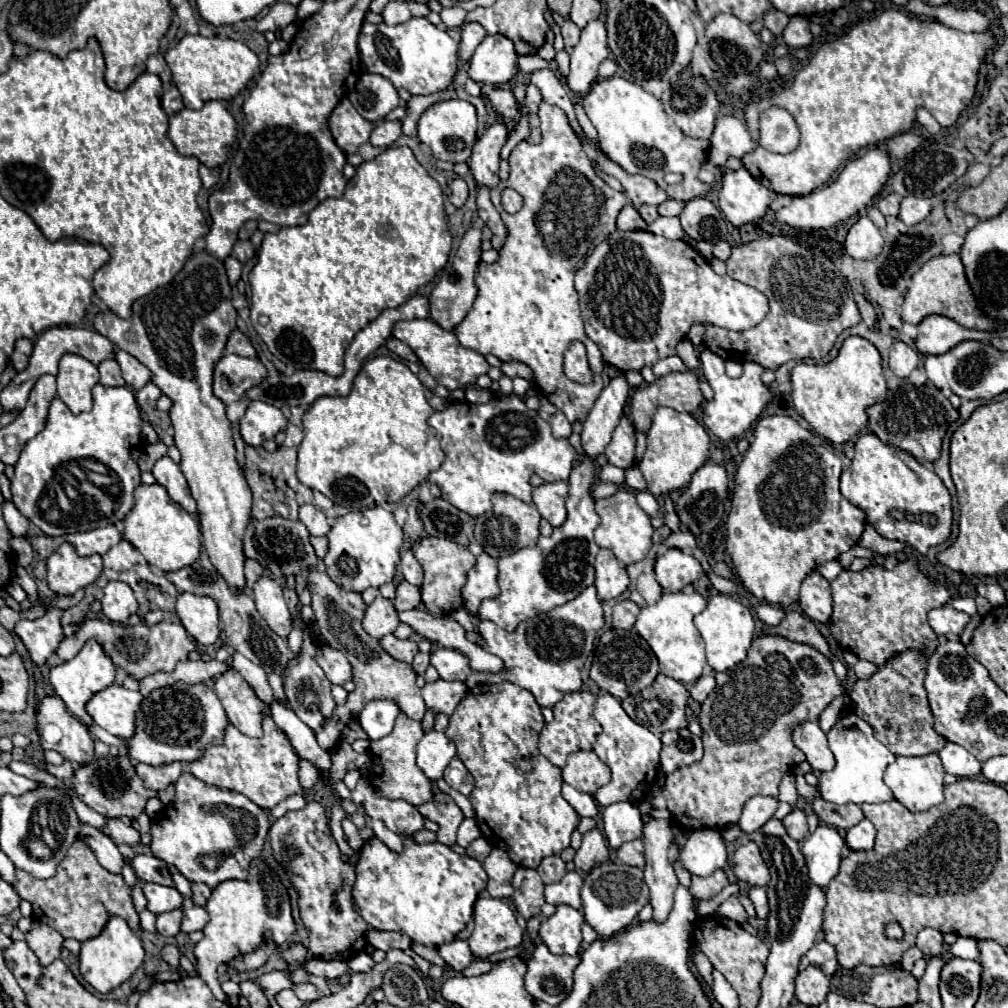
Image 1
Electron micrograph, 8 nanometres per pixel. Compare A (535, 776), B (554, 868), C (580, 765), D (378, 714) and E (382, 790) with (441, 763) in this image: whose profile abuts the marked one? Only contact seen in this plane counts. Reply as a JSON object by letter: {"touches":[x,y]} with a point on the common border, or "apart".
{"A":{"touches":[451,742]},"B":"apart","C":"apart","D":"apart","E":{"touches":[417,763]}}

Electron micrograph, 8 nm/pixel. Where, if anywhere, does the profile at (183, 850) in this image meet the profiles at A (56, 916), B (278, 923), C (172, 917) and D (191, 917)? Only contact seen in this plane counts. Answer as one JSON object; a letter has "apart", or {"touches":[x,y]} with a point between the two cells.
{"A":"apart","B":{"touches":[238,878]},"C":"apart","D":"apart"}

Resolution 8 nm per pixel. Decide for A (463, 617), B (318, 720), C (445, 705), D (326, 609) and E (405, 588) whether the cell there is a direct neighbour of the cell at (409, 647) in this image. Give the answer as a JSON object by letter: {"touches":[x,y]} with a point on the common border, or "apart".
{"A":"apart","B":"apart","C":"apart","D":{"touches":[391,655]},"E":"apart"}

